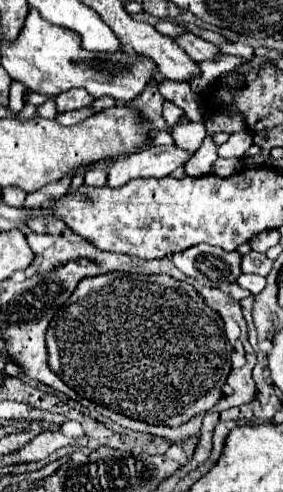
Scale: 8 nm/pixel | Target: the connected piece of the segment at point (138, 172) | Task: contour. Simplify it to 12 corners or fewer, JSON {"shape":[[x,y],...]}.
{"shape":[[176,144],[150,146],[114,160],[108,186],[134,178],[166,178],[192,152]]}

